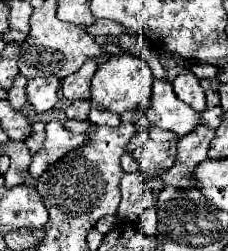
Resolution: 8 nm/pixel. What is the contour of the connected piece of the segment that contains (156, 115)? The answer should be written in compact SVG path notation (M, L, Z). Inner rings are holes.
M167 80L153 82L147 118L155 126L159 126L163 130L171 130L179 136L189 134L199 124L199 114L193 112L191 106L187 106L185 102L181 102L175 96L175 92Z

